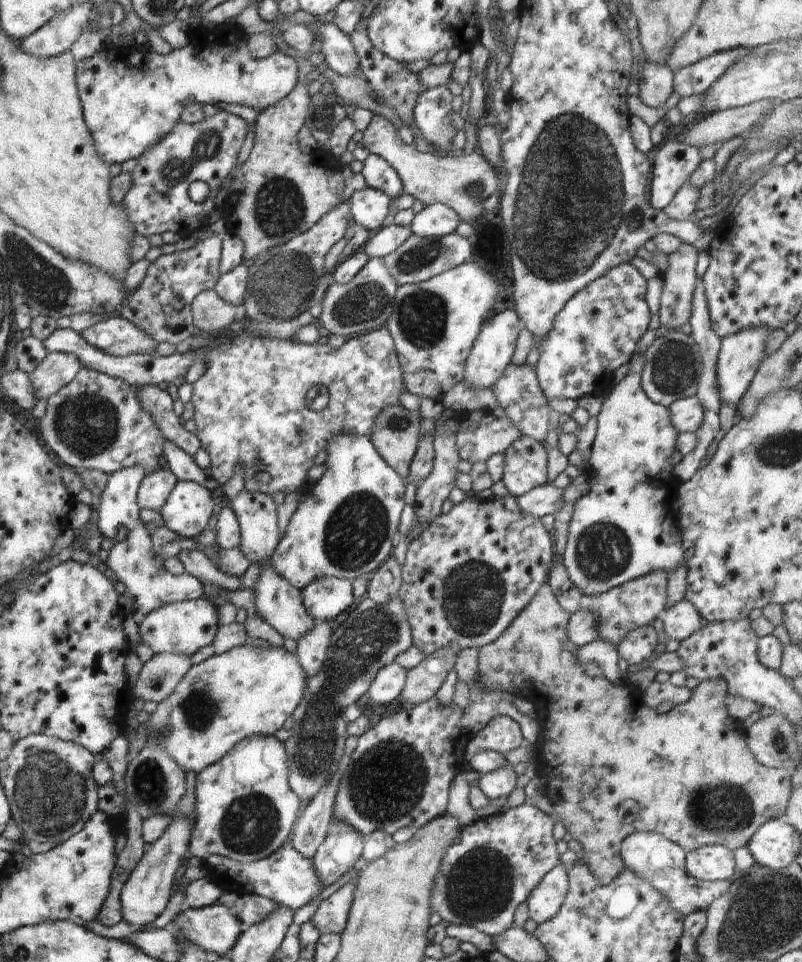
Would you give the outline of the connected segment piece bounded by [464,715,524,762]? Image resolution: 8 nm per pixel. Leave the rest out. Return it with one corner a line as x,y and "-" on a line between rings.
498,715
470,739
467,748
464,748
464,761
472,760
480,750
508,754
522,744
524,744
524,736
520,724
508,716

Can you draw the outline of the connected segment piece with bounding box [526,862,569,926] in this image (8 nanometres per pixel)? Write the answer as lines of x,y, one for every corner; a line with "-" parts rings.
560,862
544,876
539,886
536,886
536,889
532,890
528,896
526,903
529,909
529,919
536,922
538,926
554,918
564,904
568,888
568,871

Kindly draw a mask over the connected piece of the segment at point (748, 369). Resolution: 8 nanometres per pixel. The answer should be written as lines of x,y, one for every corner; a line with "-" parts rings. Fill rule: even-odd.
746,328
721,339
720,354
716,362
716,379
721,404
732,404
736,407
736,404
741,402
760,367
760,362
766,358
765,342
771,333
772,328

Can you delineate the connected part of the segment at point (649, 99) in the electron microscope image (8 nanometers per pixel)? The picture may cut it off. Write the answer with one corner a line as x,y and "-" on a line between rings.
644,62
638,85
633,89
646,106
663,106
674,92
674,73
666,64

